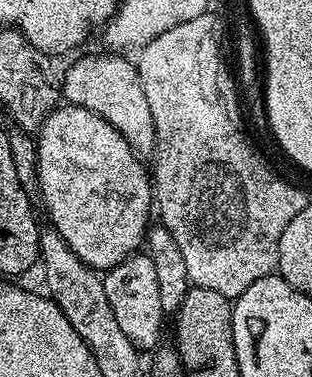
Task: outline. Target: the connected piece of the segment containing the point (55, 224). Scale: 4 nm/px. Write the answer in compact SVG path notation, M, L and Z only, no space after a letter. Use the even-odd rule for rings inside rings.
M69 104L59 105L44 120L36 132L38 143L38 194L42 206L50 217L49 225L93 270L105 272L129 258L145 243L148 227L152 222L152 178L138 158L128 148L128 140L100 116Z

